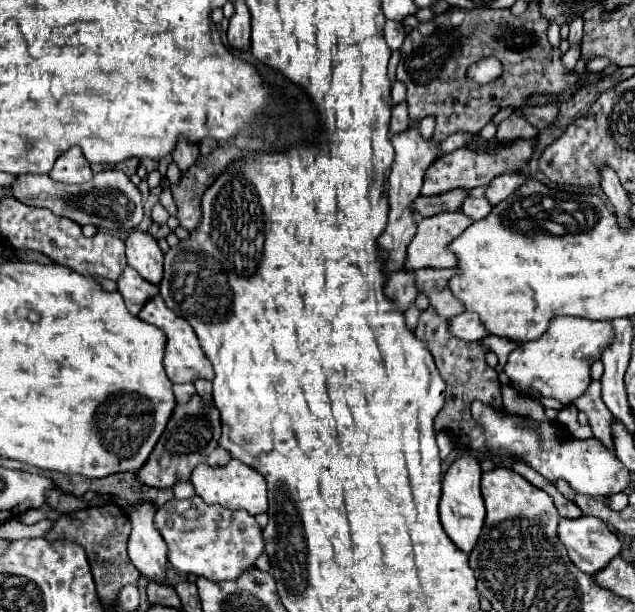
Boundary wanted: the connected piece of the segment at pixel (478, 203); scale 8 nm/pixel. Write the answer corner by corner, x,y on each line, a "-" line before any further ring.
466,197
466,201
460,207
460,213
466,213
466,217
470,217
470,219
480,219
480,217
486,217
486,213
490,213
490,209
492,209
492,205
488,205
484,201
484,197
482,199

